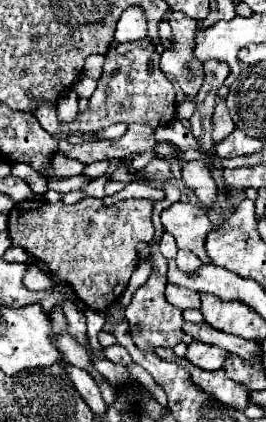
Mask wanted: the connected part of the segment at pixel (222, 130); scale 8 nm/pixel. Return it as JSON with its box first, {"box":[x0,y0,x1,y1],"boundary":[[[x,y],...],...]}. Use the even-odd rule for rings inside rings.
{"box":[212,85,234,143],"boundary":[[[222,85],[216,95],[216,109],[214,109],[214,117],[212,117],[212,141],[214,143],[224,141],[234,131],[234,121],[228,115],[228,109],[224,103],[226,95],[228,95],[228,87]]]}

